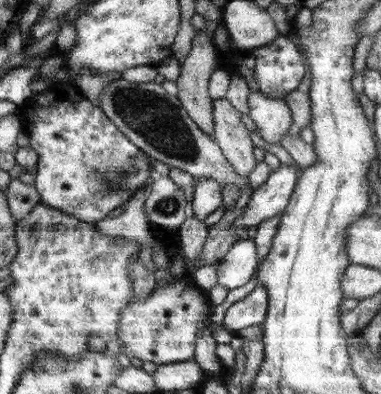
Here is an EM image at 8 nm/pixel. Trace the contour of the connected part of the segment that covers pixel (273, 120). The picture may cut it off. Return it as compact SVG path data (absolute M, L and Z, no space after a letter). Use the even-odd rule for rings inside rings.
M252 90L248 95L248 106L248 115L258 127L256 133L267 144L280 144L292 126L292 111L286 101Z

